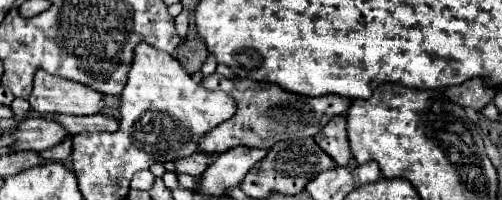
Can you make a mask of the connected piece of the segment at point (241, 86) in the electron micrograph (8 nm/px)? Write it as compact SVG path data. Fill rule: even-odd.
M218 74L204 76L202 84L210 90L226 90L234 94L238 112L216 126L210 134L206 134L200 140L200 152L206 154L222 154L236 146L274 146L280 140L296 140L306 136L316 136L334 116L346 116L352 100L340 98L340 96L320 96L320 98L308 98L300 94L292 94L282 90L276 84L270 82L256 82L250 78L242 80L228 80Z

